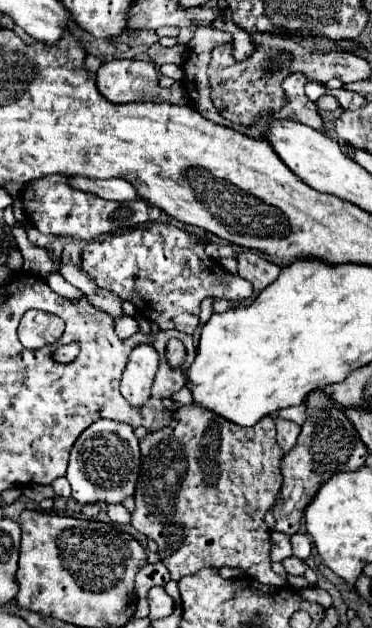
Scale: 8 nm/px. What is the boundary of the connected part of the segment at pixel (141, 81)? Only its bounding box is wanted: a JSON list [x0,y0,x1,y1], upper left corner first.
[97,59,189,103]

